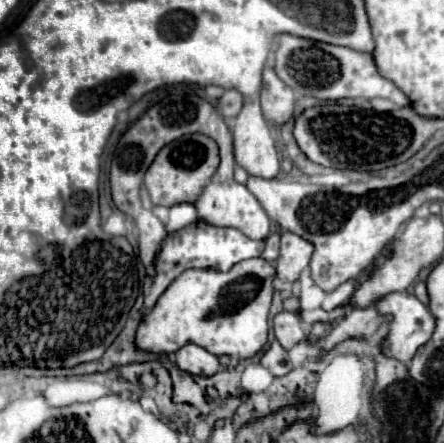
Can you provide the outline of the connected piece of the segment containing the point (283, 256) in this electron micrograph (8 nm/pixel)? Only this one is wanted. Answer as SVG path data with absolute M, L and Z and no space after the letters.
M293 232L281 234L281 254L277 258L277 276L285 282L295 282L305 266L309 266L313 244Z

